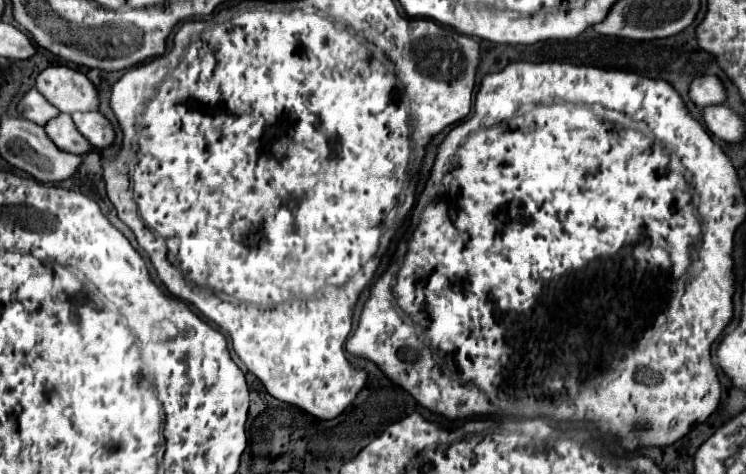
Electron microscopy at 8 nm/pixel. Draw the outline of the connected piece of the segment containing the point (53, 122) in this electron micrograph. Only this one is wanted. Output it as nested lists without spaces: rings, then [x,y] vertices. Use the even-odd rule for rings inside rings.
[[[58,113],[54,119],[50,119],[46,125],[44,125],[44,131],[46,135],[50,135],[50,139],[54,141],[54,145],[62,151],[68,151],[68,153],[86,153],[86,151],[92,151],[94,147],[76,131],[74,123],[72,123],[72,117],[66,115],[66,113]]]

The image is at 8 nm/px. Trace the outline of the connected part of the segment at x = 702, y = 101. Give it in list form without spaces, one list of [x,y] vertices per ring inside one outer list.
[[[704,75],[704,77],[694,77],[688,89],[688,95],[692,99],[692,103],[696,105],[714,105],[714,103],[722,103],[724,101],[724,87],[718,81],[718,77],[712,75]]]

